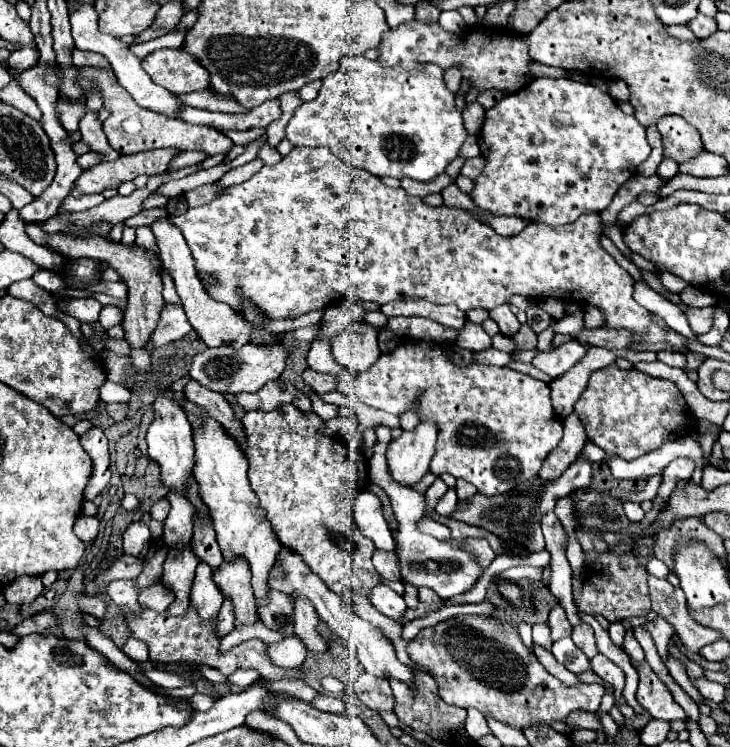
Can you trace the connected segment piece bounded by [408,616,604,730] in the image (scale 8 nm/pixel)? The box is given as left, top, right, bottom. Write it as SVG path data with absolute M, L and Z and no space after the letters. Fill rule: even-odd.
M458 616L448 622L440 622L434 628L424 628L414 640L410 640L408 654L416 664L434 674L440 698L444 702L462 708L478 708L482 714L492 714L496 720L518 730L524 730L530 724L552 724L556 720L564 722L572 710L596 712L604 696L604 688L600 684L578 684L570 688L564 686L550 672L546 672L534 654L530 654L530 650L522 644L516 628L484 616Z

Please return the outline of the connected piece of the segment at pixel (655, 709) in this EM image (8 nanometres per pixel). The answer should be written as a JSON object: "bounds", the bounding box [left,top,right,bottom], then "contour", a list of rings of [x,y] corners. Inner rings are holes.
{"bounds":[632,660,686,722],"contour":[[[646,660],[636,662],[636,664],[632,662],[632,666],[636,668],[636,672],[640,676],[640,684],[638,684],[638,692],[636,692],[638,704],[642,708],[646,708],[654,718],[660,718],[666,722],[684,720],[686,712],[674,702],[670,690],[656,676],[656,672],[648,666],[648,662]]]}

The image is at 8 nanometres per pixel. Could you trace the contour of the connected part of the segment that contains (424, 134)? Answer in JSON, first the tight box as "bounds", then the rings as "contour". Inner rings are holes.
{"bounds":[286,56,466,182],"contour":[[[364,56],[342,58],[340,70],[322,80],[318,96],[312,102],[304,102],[286,126],[286,140],[294,146],[326,146],[346,164],[374,176],[394,176],[400,180],[408,176],[420,182],[442,174],[458,156],[466,136],[462,114],[456,110],[454,94],[444,86],[444,70],[440,66],[424,66],[424,72],[388,70]]]}

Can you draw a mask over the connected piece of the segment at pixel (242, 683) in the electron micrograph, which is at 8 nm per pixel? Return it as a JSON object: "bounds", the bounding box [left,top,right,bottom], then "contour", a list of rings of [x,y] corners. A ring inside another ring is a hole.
{"bounds":[230,670,260,688],"contour":[[[238,670],[236,674],[230,676],[230,682],[234,686],[240,686],[240,688],[248,688],[252,686],[252,682],[256,682],[260,678],[260,674],[256,674],[254,670]]]}

